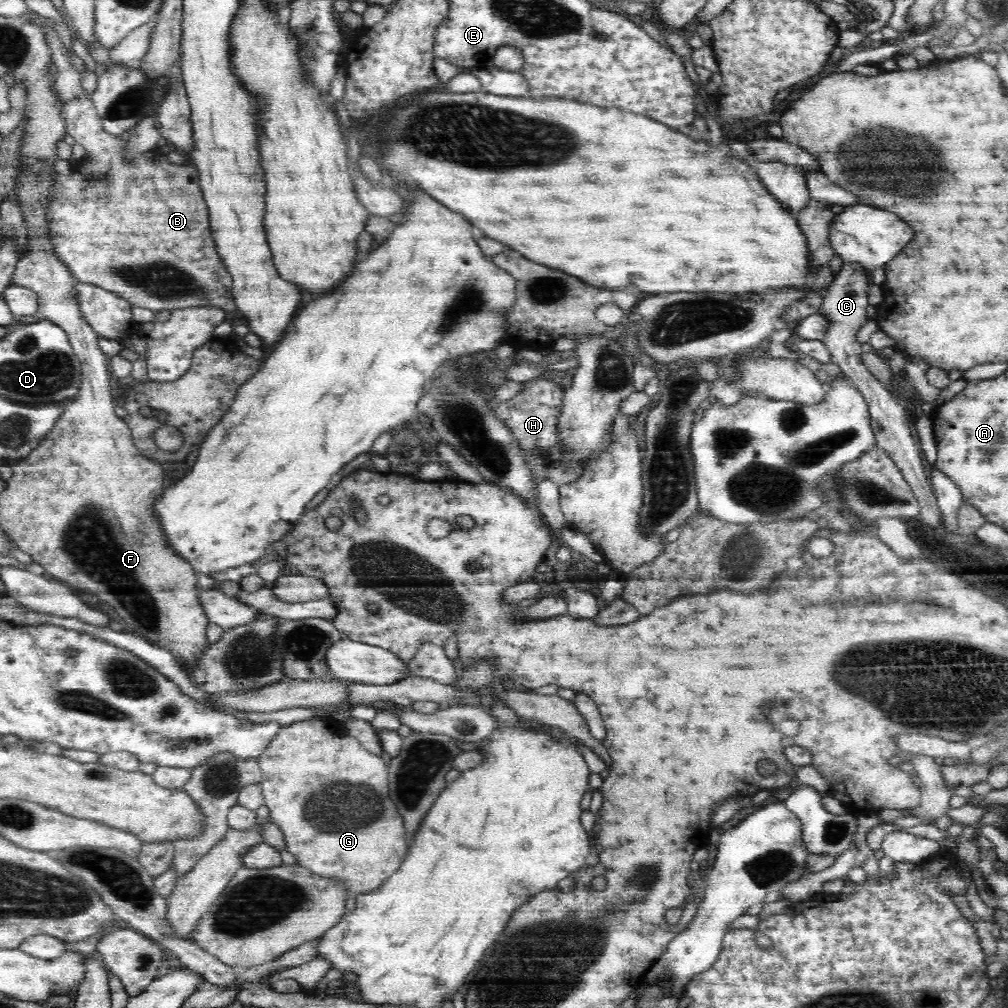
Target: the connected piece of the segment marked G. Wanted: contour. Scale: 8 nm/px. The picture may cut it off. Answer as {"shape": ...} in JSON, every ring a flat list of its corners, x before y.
{"shape":[[332,716,312,717,308,720,298,721,288,726,280,726,276,736,270,740,262,756,256,760,262,771,261,787,265,805,269,810,269,819,279,826,282,830,285,840,285,848,290,854,296,857,297,865,310,870,310,873,318,877,334,880,342,880,349,884,350,895,362,895,371,890,376,891,384,882,396,873,404,860,404,856,409,850,410,843,407,842,408,833,406,833,403,816,397,810,393,800,389,796,389,772,388,765,382,756,369,753,362,746,360,741,350,737,342,722,334,719]]}

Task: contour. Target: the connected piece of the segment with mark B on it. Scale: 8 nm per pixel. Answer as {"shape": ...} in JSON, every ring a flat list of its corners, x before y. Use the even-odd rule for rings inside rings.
{"shape":[[85,91,80,97,69,100,65,103,63,109,64,117,66,117,66,132,74,140,76,144,82,145,82,150,86,150,86,158,78,159,78,168,76,174,72,176,56,176,56,196,50,202,50,234,52,234,52,242,54,242,54,256,66,268,70,269,70,274,76,281,94,284,116,293,118,296,125,298,132,307,139,306,140,308,149,308,158,312,176,312,179,308,190,308,202,305,212,305,212,307,222,308,222,312,230,312,236,309,235,300,233,297,233,280,230,273,226,270,226,265,218,256,218,249,214,246,214,237,210,232,210,211,206,206,206,201,200,189,198,180,198,170,194,166,183,166,182,164,170,163,166,159,166,155,162,154,157,147,144,152,144,154,135,155,129,159,125,154,126,145,128,142,123,141,122,137,114,136,106,132,102,128,102,123,98,118,98,113,94,110,94,101,92,101,92,92],[138,266,148,266,146,271,137,271]]}

